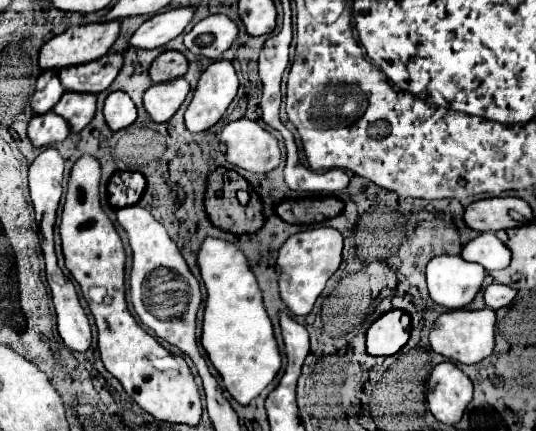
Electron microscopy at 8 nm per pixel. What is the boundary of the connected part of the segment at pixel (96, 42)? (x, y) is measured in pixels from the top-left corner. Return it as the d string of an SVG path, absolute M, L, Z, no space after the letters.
M115 21L69 27L41 47L39 67L41 71L59 71L63 67L95 61L107 55L117 35L119 23Z

